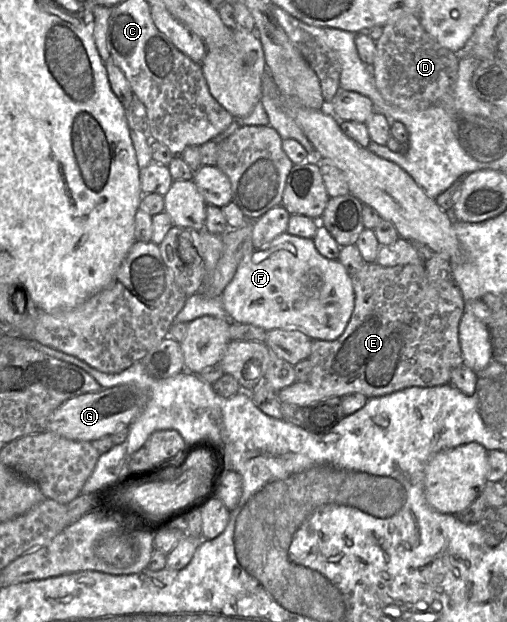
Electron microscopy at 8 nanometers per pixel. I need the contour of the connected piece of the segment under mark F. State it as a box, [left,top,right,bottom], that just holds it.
[221,231,354,341]

